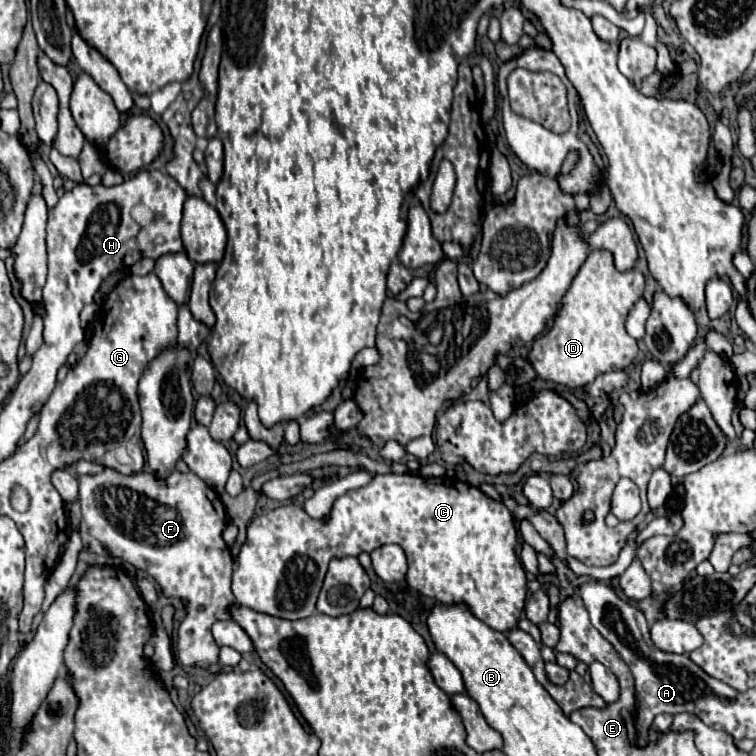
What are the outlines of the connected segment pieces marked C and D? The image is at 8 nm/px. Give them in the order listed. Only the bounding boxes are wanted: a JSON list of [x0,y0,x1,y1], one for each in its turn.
[[231,474,528,632],[525,250,645,390]]

